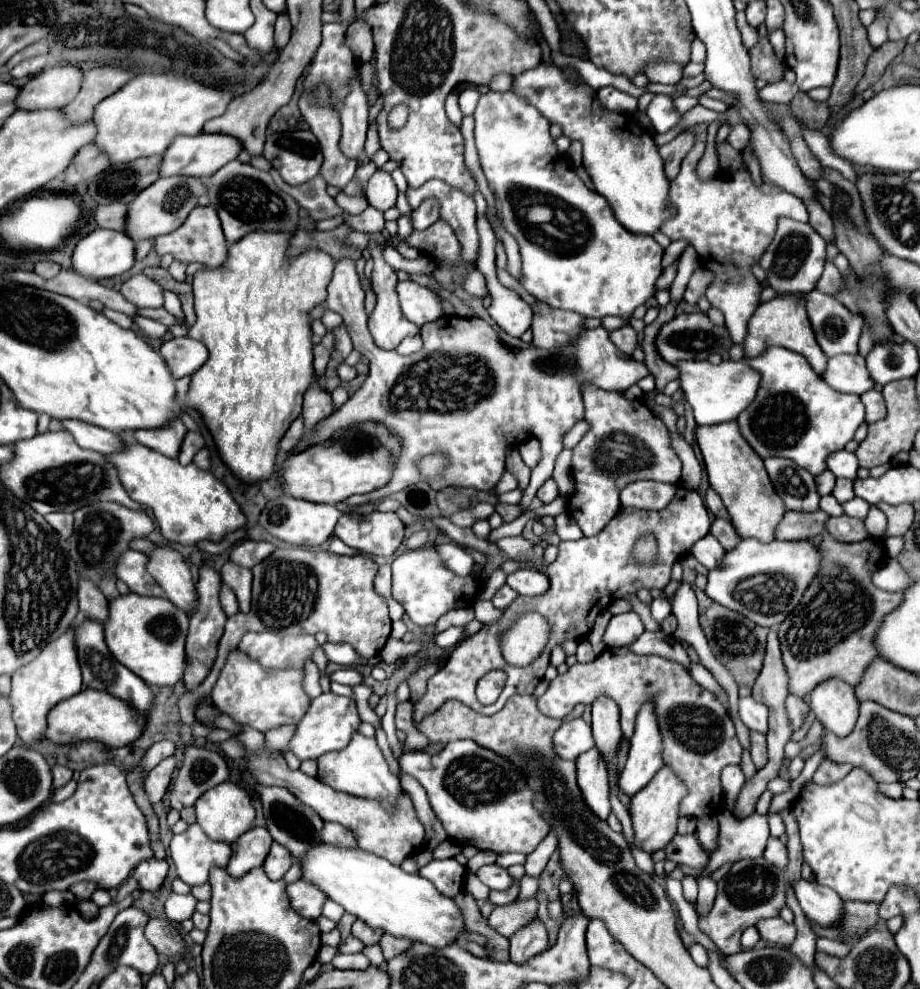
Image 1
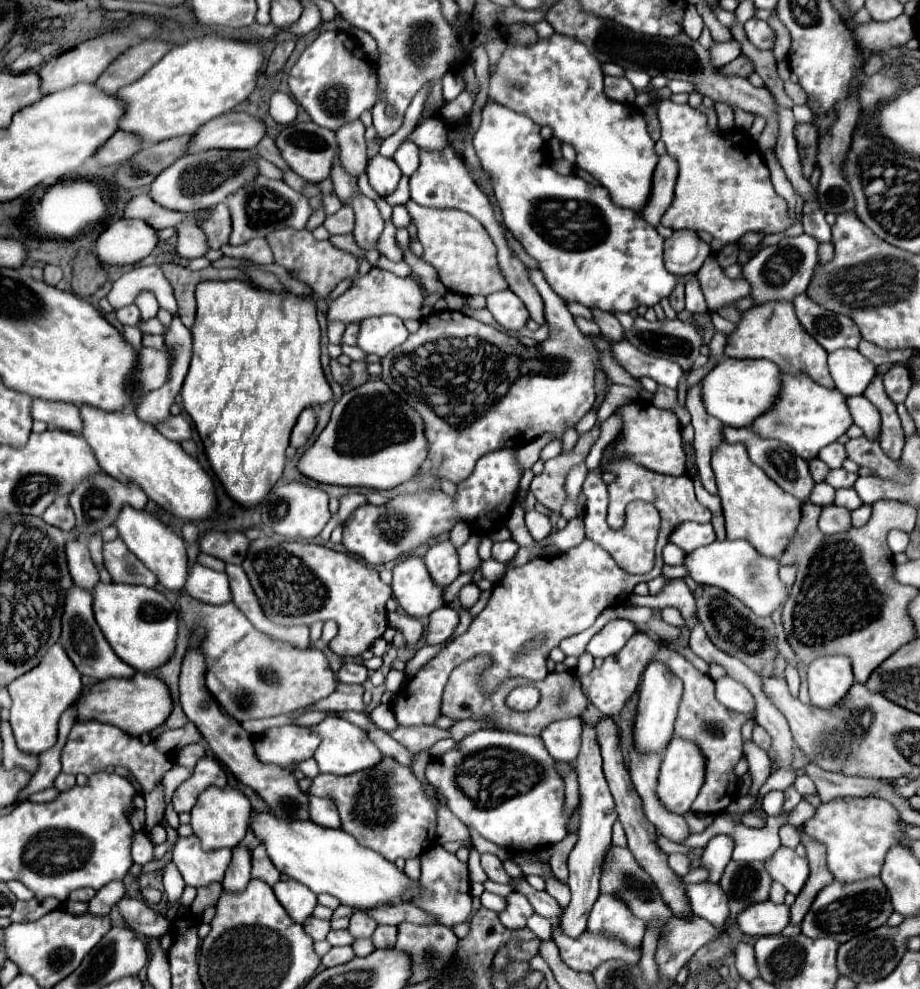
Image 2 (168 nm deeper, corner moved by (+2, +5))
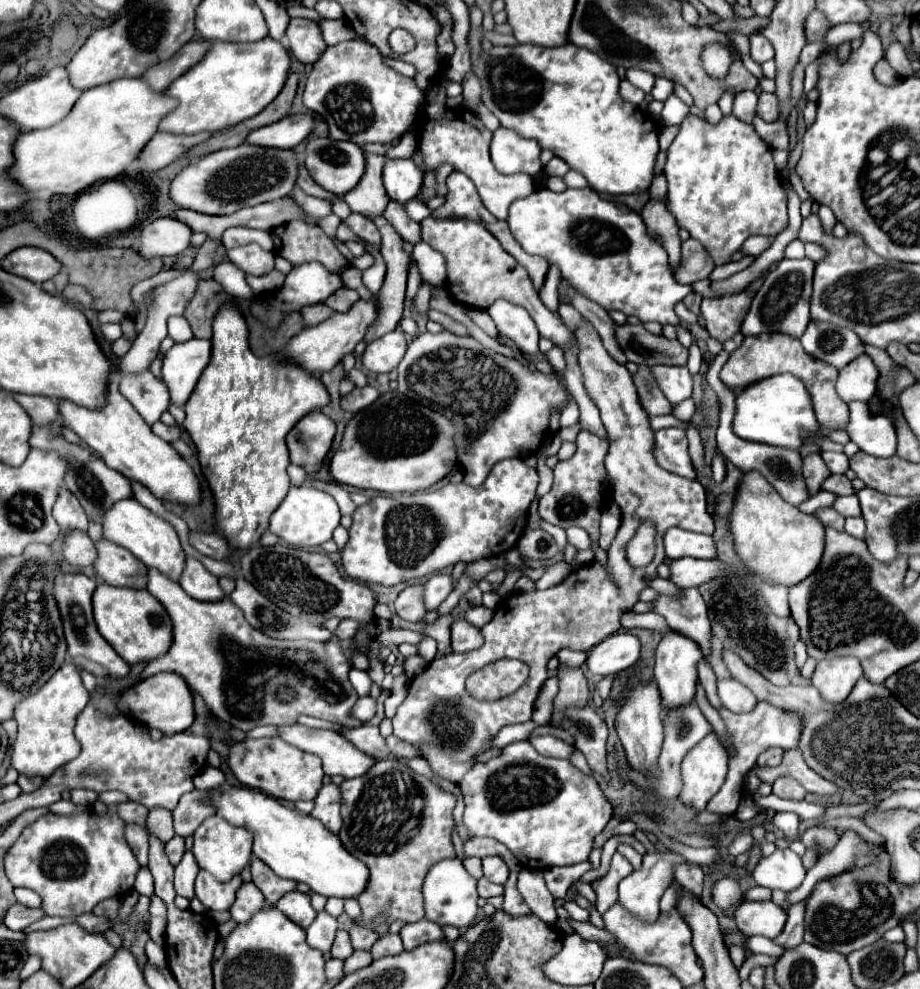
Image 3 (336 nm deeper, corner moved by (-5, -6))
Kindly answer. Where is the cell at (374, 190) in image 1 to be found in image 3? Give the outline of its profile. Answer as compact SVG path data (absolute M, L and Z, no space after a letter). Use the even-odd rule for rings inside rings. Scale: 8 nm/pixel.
M388 159L382 179L388 197L398 203L406 203L416 197L422 187L422 173L412 159Z

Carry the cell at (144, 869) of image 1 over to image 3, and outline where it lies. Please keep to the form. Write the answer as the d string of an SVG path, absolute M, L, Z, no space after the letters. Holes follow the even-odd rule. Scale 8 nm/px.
M138 825L126 827L126 841L142 867L148 867L148 831Z

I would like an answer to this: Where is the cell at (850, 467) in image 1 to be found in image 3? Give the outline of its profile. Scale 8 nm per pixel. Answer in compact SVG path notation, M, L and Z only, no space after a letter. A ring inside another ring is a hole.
M824 451L824 453L822 453L822 459L824 459L824 463L828 465L828 469L830 469L834 475L842 475L842 473L846 473L846 469L848 469L848 457L846 457L844 453Z

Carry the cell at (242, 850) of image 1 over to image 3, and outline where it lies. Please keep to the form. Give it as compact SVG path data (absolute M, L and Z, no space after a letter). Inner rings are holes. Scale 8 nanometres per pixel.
M250 881L250 883L244 883L236 891L236 901L228 911L236 923L246 923L256 911L260 911L264 907L266 907L266 901L264 901L260 889Z

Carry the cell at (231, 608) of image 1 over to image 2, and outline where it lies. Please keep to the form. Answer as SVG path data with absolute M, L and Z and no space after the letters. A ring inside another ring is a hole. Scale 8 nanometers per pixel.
M193 564L187 574L187 582L183 588L189 596L207 602L207 604L223 604L231 600L229 580L225 572L215 572L201 564Z

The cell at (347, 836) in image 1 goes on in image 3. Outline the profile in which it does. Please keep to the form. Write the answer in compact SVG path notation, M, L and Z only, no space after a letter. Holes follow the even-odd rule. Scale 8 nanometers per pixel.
M334 783L324 785L320 793L316 795L316 807L312 809L312 817L322 821L326 829L332 833L338 833L342 827L342 817L340 817L340 797L338 797L338 787Z

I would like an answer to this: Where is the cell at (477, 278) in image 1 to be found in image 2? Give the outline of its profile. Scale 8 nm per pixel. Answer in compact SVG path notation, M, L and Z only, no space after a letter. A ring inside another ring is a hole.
M413 200L407 204L407 212L411 216L411 220L415 222L417 226L417 234L419 234L419 240L425 248L425 262L429 262L437 274L439 274L439 280L445 284L447 290L455 292L455 294L461 294L461 296L475 296L475 294L481 294L481 296L489 296L493 292L499 292L499 290L507 290L507 280L503 278L501 270L499 270L499 262L497 262L497 248L493 244L493 240L489 238L487 230L483 228L481 222L477 222L471 214L465 214L461 210L435 210L435 208L423 208L419 204L415 204Z

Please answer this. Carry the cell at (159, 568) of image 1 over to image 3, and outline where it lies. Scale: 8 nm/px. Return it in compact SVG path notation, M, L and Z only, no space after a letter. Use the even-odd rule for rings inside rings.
M136 499L118 501L118 505L108 509L106 517L102 519L102 527L104 527L104 537L108 541L112 541L120 547L126 547L146 567L156 567L162 575L170 577L170 581L174 581L174 583L180 581L182 571L184 571L184 563L186 563L186 553L180 547L174 527L170 523L166 523L164 519L156 517L154 513L150 513Z

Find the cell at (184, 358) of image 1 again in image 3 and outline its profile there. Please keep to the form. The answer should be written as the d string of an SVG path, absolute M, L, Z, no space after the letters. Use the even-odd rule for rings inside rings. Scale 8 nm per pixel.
M150 369L142 373L120 375L120 393L132 403L132 407L142 415L142 419L152 425L168 409L170 397L166 385L152 375Z

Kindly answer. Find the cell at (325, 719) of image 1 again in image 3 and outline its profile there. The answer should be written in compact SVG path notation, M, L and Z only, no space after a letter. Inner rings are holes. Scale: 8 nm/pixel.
M280 737L246 739L242 743L230 745L228 765L242 785L286 801L314 799L318 789L322 787L322 777L324 777L322 763L318 757L302 749L294 749L294 745L286 743Z

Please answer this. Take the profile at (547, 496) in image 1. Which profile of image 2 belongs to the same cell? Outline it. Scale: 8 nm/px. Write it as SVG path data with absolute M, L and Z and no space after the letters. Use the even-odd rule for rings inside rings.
M593 426L589 432L579 436L573 450L563 452L557 458L545 462L545 470L539 476L535 476L531 482L531 494L537 498L539 504L549 508L551 512L561 512L561 506L567 500L567 492L565 492L567 474L571 472L573 466L585 462L599 434L601 434L599 426Z

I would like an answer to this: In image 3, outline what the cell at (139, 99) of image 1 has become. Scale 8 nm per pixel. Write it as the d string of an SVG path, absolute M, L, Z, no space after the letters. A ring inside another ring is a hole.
M264 37L254 43L212 43L202 61L180 75L164 93L178 101L178 107L162 117L158 131L172 135L216 133L260 113L280 93L290 73L288 49Z

